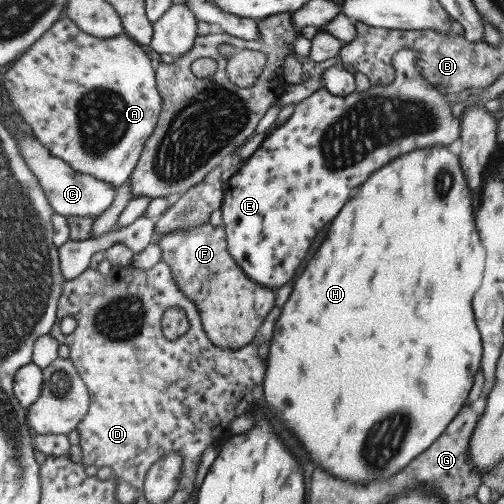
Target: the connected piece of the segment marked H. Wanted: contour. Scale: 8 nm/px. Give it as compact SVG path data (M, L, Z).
M429 145L399 155L359 184L357 194L348 198L330 220L323 242L307 262L307 268L299 274L299 280L295 280L291 296L281 308L273 328L269 354L264 362L261 402L265 403L271 415L273 413L274 419L281 420L284 427L295 434L315 467L325 469L333 477L353 483L367 483L397 473L438 438L467 400L482 355L481 338L472 312L472 296L481 282L485 260L485 249L475 228L472 195L459 166L459 157L449 152L447 146Z

